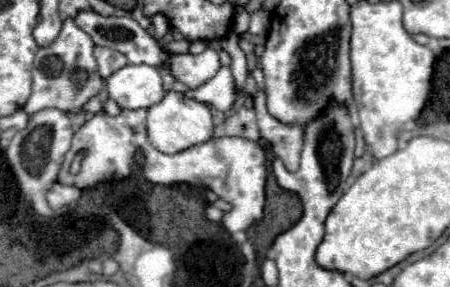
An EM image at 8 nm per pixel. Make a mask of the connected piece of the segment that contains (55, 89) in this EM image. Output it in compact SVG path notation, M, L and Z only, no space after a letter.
M69 18L63 22L63 30L53 44L39 48L33 62L33 92L23 106L27 114L35 114L43 108L57 108L67 114L83 112L83 106L101 92L103 80L97 72L93 56L93 40Z

